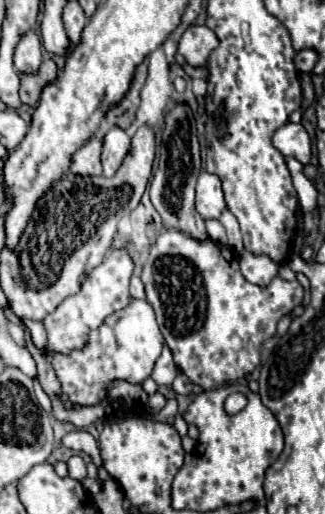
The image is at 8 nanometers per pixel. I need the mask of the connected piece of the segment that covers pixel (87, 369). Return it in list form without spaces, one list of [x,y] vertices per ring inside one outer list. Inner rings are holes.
[[[133,299],[125,309],[115,311],[103,325],[89,333],[87,345],[83,349],[75,349],[67,355],[53,353],[53,369],[61,383],[61,393],[73,403],[81,407],[97,405],[107,397],[107,389],[117,381],[129,381],[141,385],[153,371],[157,357],[161,355],[165,341],[157,327],[155,313],[147,301]],[[109,325],[115,337],[115,347],[109,345]]]

